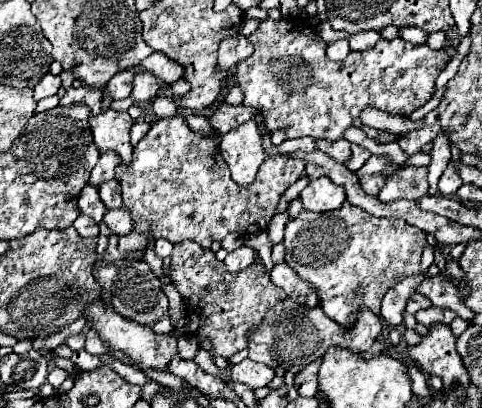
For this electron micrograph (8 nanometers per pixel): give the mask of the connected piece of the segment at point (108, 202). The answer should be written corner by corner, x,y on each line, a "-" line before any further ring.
118,179
102,183
98,189
100,189
100,199
106,205
106,209
116,209
116,207
122,205
122,195
120,195

